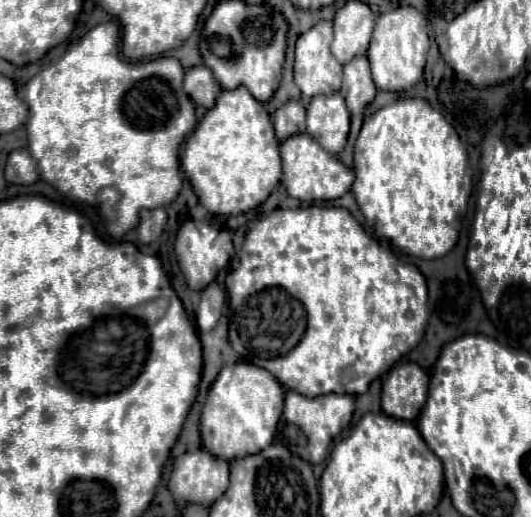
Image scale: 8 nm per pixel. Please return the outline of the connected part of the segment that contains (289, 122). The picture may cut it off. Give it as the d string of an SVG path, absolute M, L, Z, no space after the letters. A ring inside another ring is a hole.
M289 101L283 107L279 107L273 115L275 135L279 141L285 141L287 137L295 133L305 133L305 107L301 101Z

